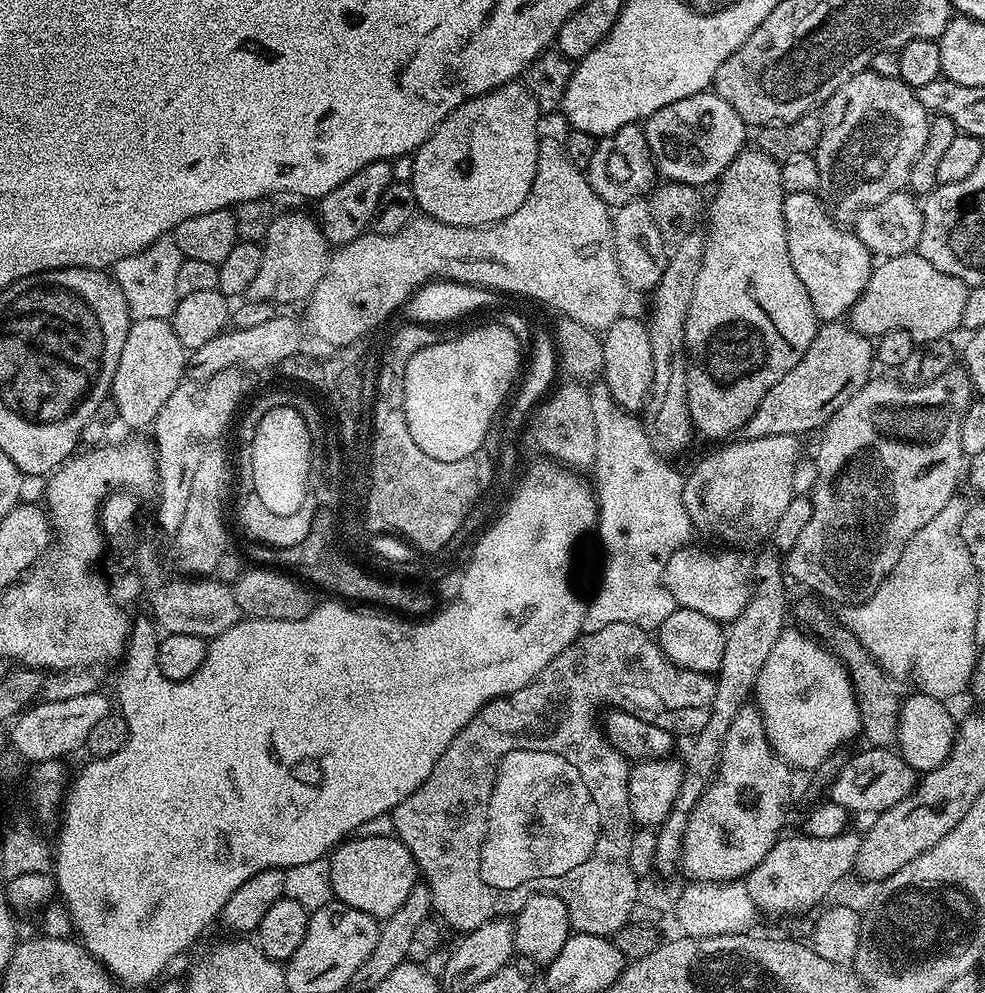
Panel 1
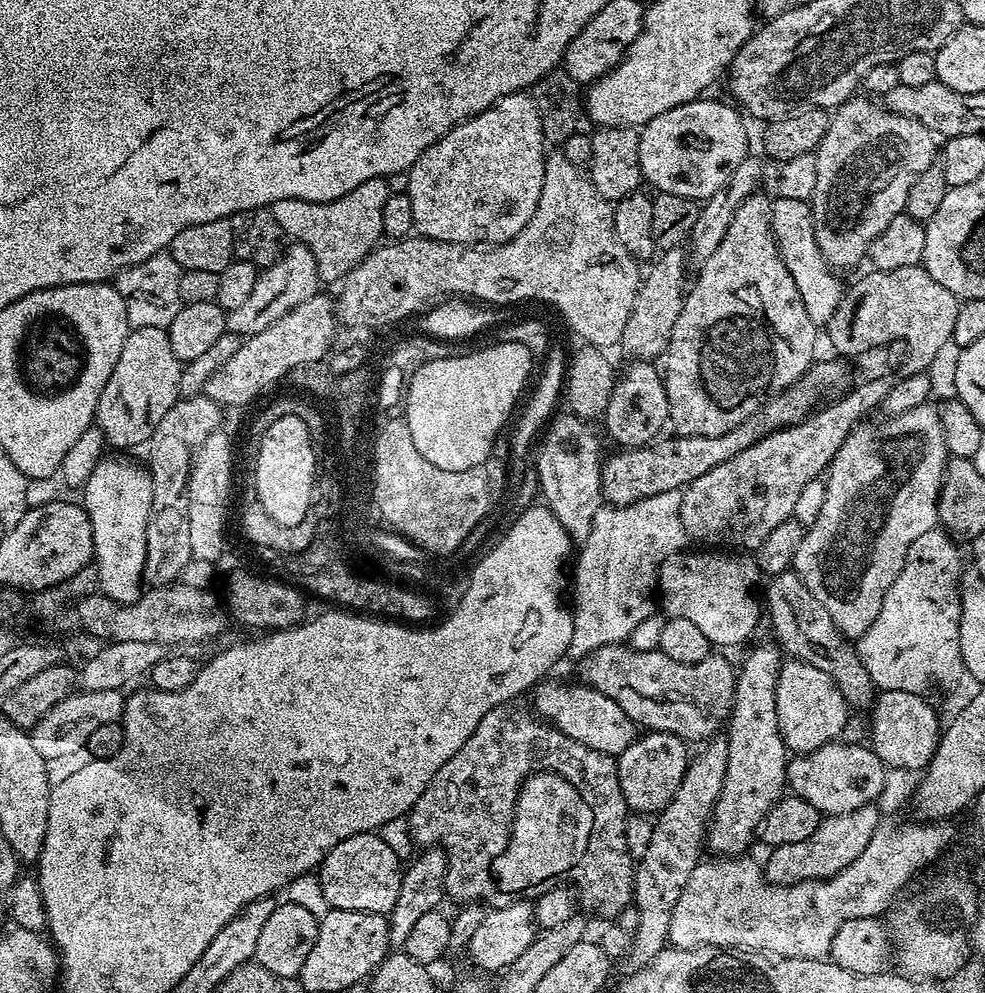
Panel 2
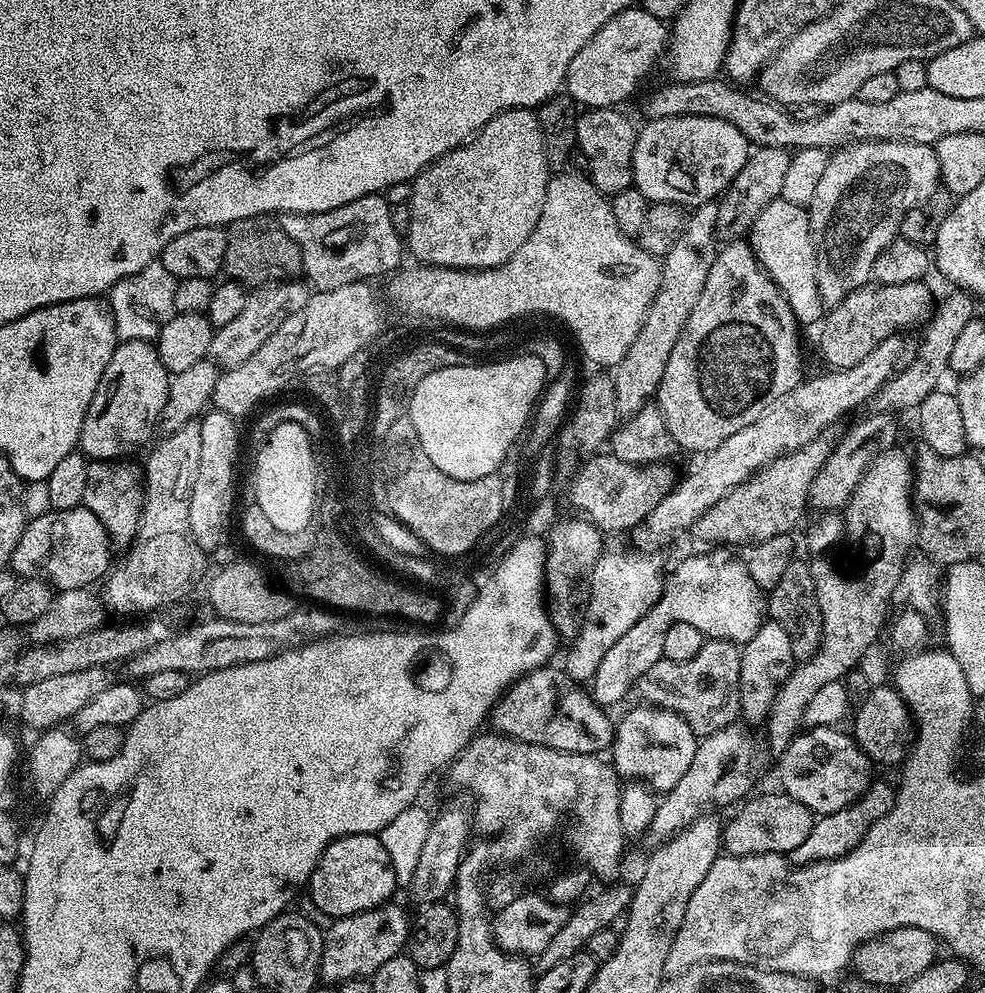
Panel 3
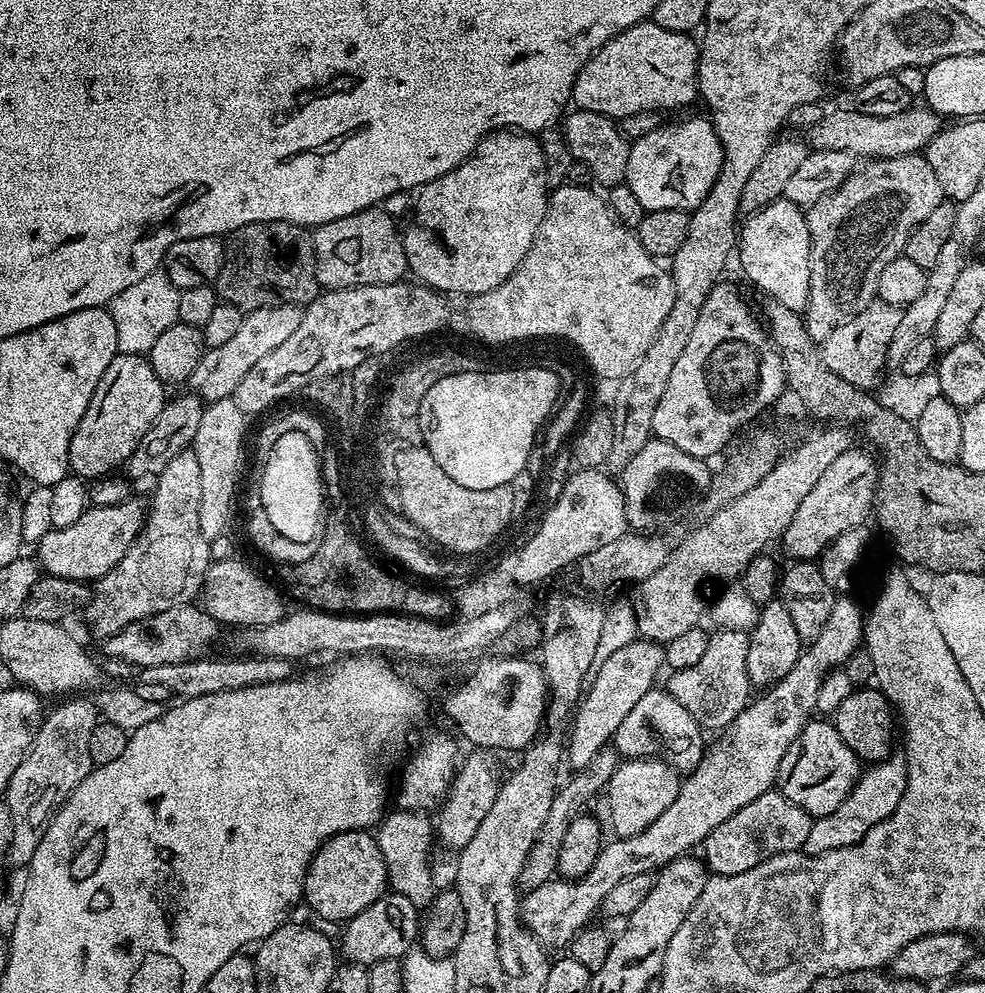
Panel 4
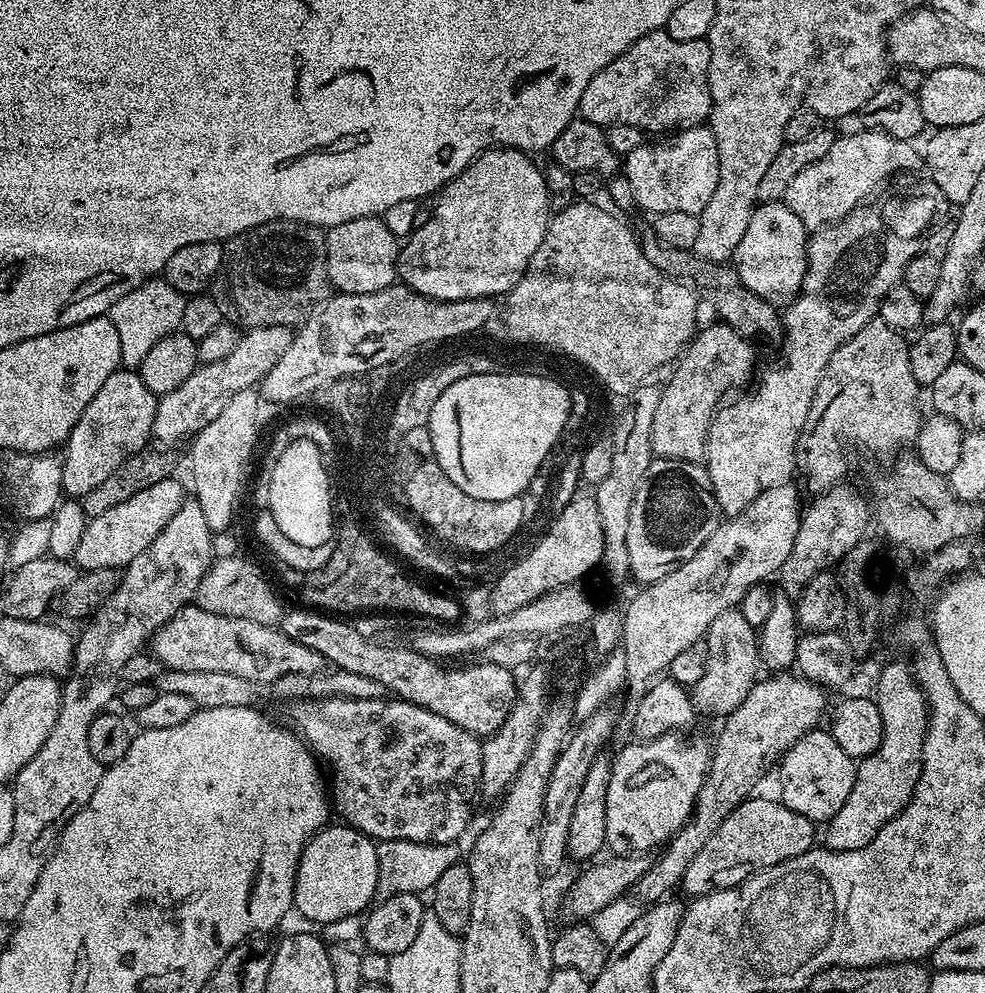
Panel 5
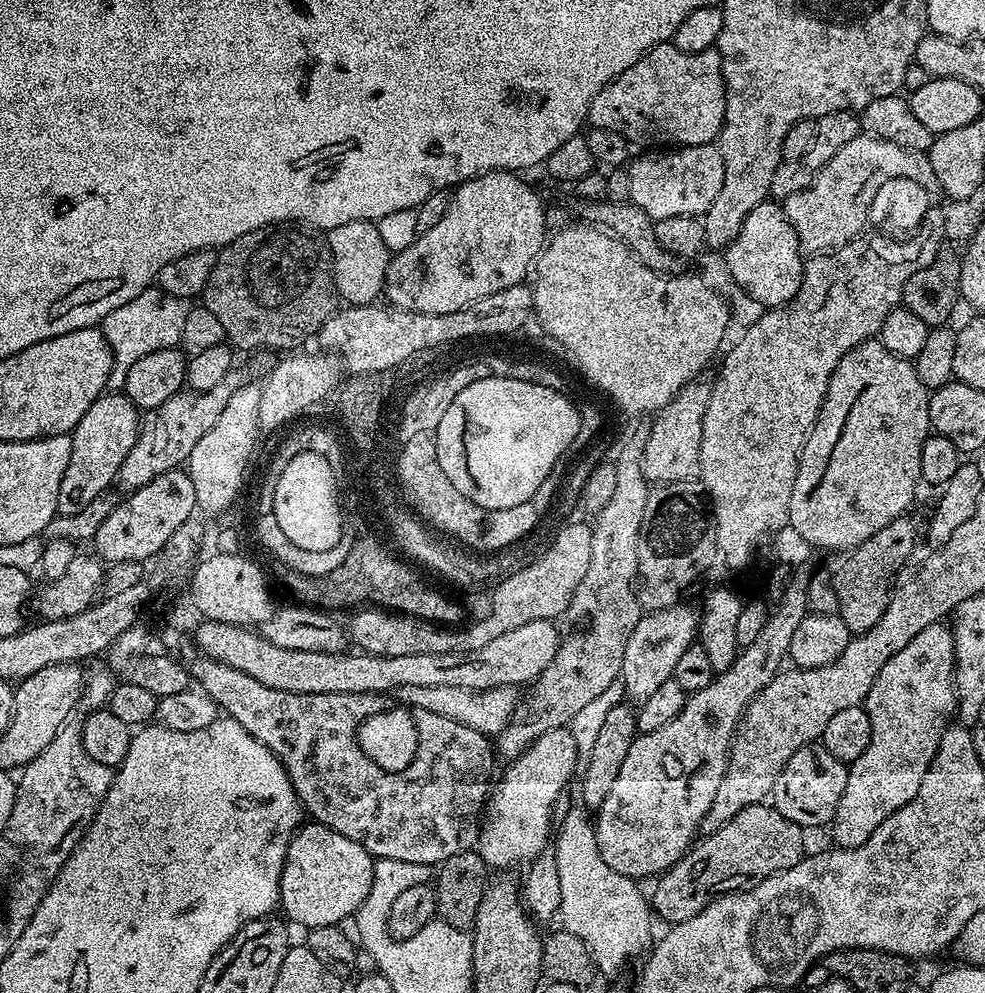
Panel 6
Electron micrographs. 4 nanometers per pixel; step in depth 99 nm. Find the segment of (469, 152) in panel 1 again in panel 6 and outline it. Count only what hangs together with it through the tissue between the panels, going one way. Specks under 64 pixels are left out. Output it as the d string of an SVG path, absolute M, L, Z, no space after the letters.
M487 172L481 176L474 176L464 184L457 184L451 193L446 214L442 214L442 222L437 222L435 226L430 226L430 230L419 233L419 236L406 250L395 253L388 261L388 281L384 283L383 295L388 296L387 303L394 308L401 308L407 312L417 312L418 314L454 314L463 312L474 302L486 299L487 296L506 291L510 286L525 283L533 271L534 265L546 243L546 227L544 224L545 201L540 201L540 196L514 172Z

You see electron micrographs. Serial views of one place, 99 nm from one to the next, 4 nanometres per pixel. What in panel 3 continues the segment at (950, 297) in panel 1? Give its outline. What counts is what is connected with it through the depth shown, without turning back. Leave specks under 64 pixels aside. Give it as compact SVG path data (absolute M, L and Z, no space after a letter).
M919 280L901 284L872 282L854 290L842 303L835 305L829 311L832 313L829 316L827 313L819 325L820 352L828 366L833 369L852 367L861 362L883 339L897 335L902 330L899 328L927 321L934 311L934 299L926 285Z

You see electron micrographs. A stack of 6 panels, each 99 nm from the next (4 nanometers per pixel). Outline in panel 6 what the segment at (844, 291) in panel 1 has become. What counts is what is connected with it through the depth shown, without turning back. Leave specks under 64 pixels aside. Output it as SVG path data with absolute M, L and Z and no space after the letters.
M771 199L762 201L742 222L742 230L723 253L724 264L732 280L752 300L764 304L765 309L780 308L796 297L804 277L805 257L794 226L790 226L783 207Z

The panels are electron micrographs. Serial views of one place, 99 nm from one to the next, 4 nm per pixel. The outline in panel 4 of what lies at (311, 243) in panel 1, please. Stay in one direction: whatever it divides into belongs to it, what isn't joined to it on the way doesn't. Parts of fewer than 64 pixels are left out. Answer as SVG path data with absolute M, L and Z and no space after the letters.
M270 304L263 308L253 308L245 315L242 326L231 338L226 338L222 346L209 348L204 357L194 366L194 374L190 381L191 391L204 402L226 400L236 391L238 382L250 374L250 369L256 365L270 350L282 346L294 330L298 330L298 322L302 322L303 311L294 304Z

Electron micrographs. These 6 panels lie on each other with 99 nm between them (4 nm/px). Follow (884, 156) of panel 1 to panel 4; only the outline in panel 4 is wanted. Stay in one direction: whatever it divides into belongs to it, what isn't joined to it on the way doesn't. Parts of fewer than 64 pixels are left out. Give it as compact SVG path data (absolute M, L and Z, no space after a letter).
M923 154L911 156L889 156L876 158L865 163L861 172L853 171L837 186L807 209L808 229L812 243L810 258L810 298L806 312L809 331L817 341L824 341L840 324L845 324L851 316L877 299L876 287L878 274L882 274L886 262L901 255L906 238L924 218L924 213L934 210L945 199L942 186L938 186L938 177L930 170Z

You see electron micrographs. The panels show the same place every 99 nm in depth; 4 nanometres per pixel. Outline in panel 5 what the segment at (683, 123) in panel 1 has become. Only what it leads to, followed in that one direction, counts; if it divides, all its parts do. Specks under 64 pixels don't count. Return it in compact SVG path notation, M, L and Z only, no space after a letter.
M711 127L682 128L675 134L656 138L651 142L645 142L637 146L629 156L623 157L622 175L628 179L634 190L636 208L659 214L661 212L673 212L682 210L682 214L700 215L700 211L710 202L714 195L714 186L718 186L718 146L714 142L714 134Z

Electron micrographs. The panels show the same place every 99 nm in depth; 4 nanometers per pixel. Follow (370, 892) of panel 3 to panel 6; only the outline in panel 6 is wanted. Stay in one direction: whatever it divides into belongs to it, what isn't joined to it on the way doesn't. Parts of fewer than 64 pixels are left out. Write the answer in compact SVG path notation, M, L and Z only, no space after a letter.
M308 822L296 829L290 846L286 850L286 862L282 866L280 875L279 907L282 912L284 908L283 915L293 925L301 924L304 930L331 924L338 926L342 921L355 917L357 910L362 906L362 898L370 894L370 882L373 878L374 858L362 845L346 838L346 834L338 834L338 830L330 830L321 824Z

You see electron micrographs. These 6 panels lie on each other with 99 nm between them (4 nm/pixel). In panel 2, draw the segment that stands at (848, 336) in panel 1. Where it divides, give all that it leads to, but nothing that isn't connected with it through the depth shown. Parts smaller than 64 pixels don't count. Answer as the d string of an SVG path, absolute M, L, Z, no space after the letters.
M843 359L824 360L813 363L812 367L804 373L801 380L796 381L790 388L778 393L767 400L759 412L755 412L746 422L734 426L721 436L677 436L665 435L655 442L645 444L643 448L630 448L617 451L617 456L612 456L603 461L600 470L600 490L603 499L612 506L633 504L641 496L662 494L666 490L680 492L702 474L722 465L731 456L738 454L747 447L754 446L756 440L762 439L767 434L777 429L789 428L811 416L818 402L823 396L848 387L848 368Z

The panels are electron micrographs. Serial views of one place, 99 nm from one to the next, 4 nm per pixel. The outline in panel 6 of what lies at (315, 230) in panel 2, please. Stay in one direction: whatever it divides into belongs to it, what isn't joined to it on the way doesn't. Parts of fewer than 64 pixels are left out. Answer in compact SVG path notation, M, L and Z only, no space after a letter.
M370 220L346 222L346 226L327 229L326 239L332 255L337 297L348 306L379 301L384 291L384 283L388 281L390 251L386 243L382 242L377 225Z

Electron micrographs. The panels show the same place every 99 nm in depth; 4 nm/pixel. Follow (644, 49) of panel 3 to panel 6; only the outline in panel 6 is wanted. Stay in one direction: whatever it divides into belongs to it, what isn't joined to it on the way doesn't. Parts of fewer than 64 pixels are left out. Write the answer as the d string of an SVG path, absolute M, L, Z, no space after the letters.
M671 42L651 48L630 70L618 74L605 88L598 90L590 102L587 123L594 128L614 130L625 141L633 140L644 146L679 146L689 148L713 143L719 137L726 118L726 90L722 78L720 53L707 48L698 54L686 54Z

